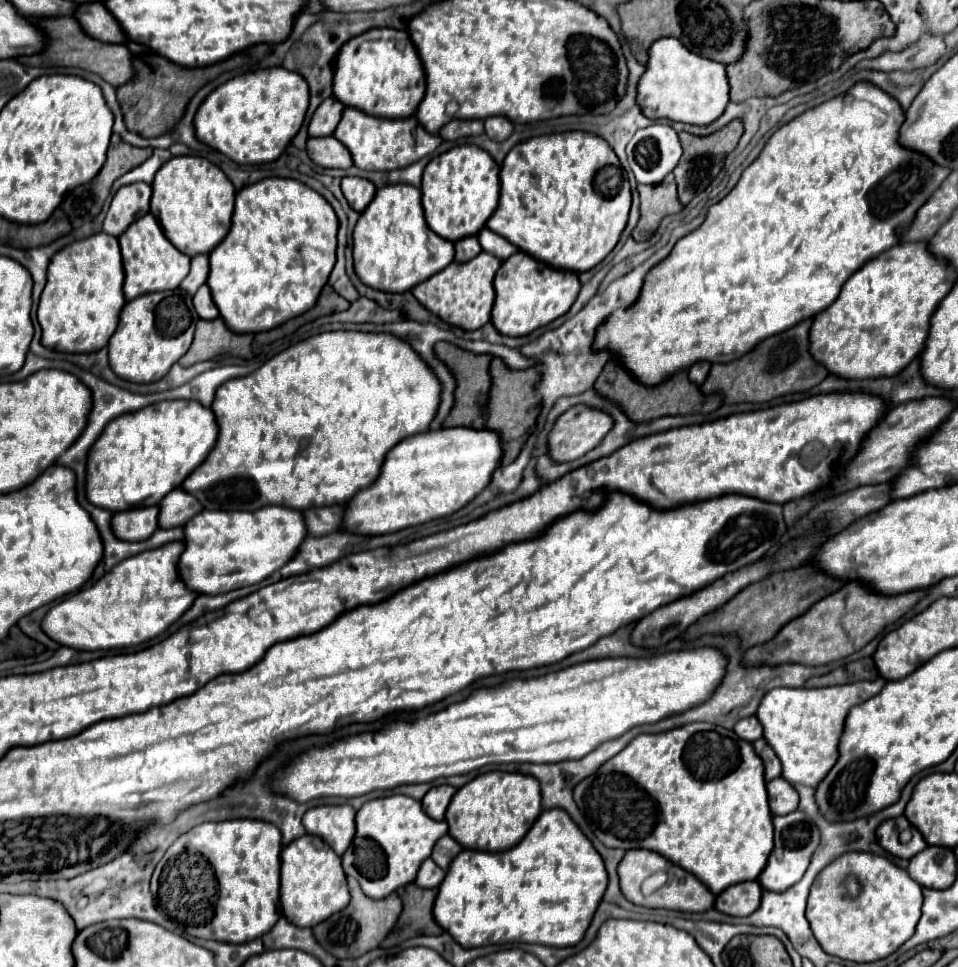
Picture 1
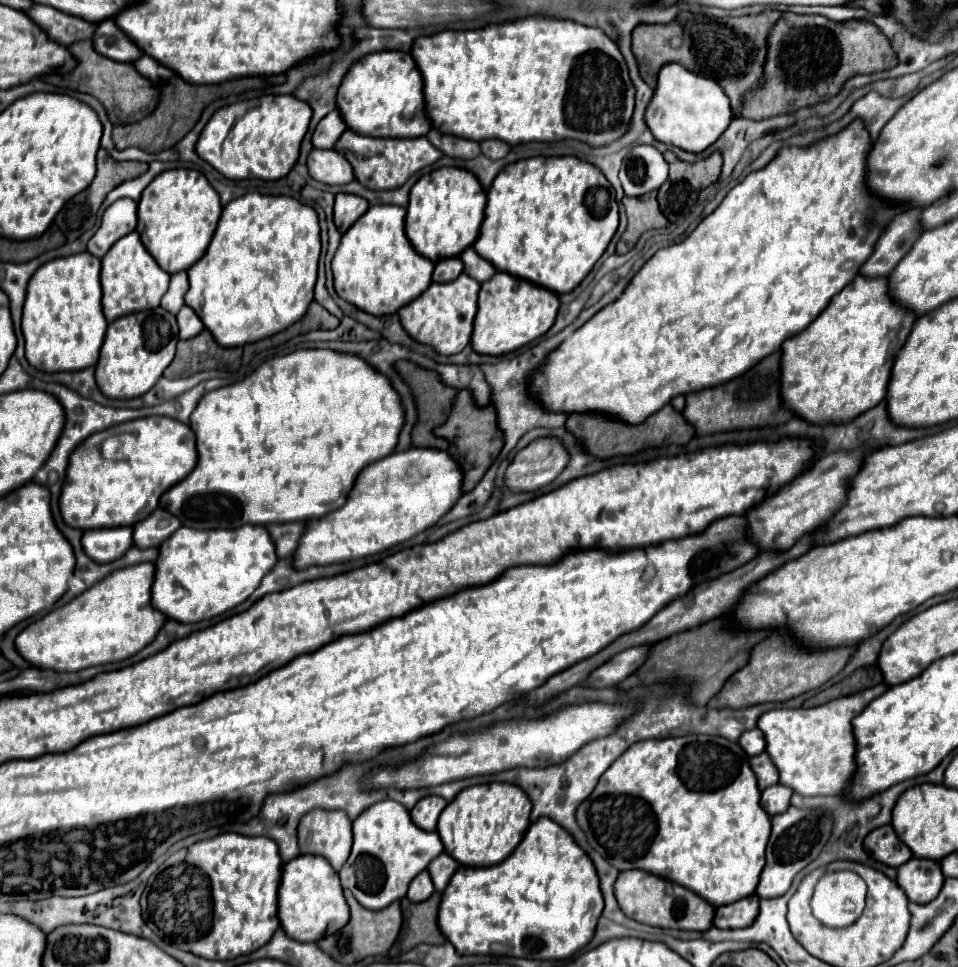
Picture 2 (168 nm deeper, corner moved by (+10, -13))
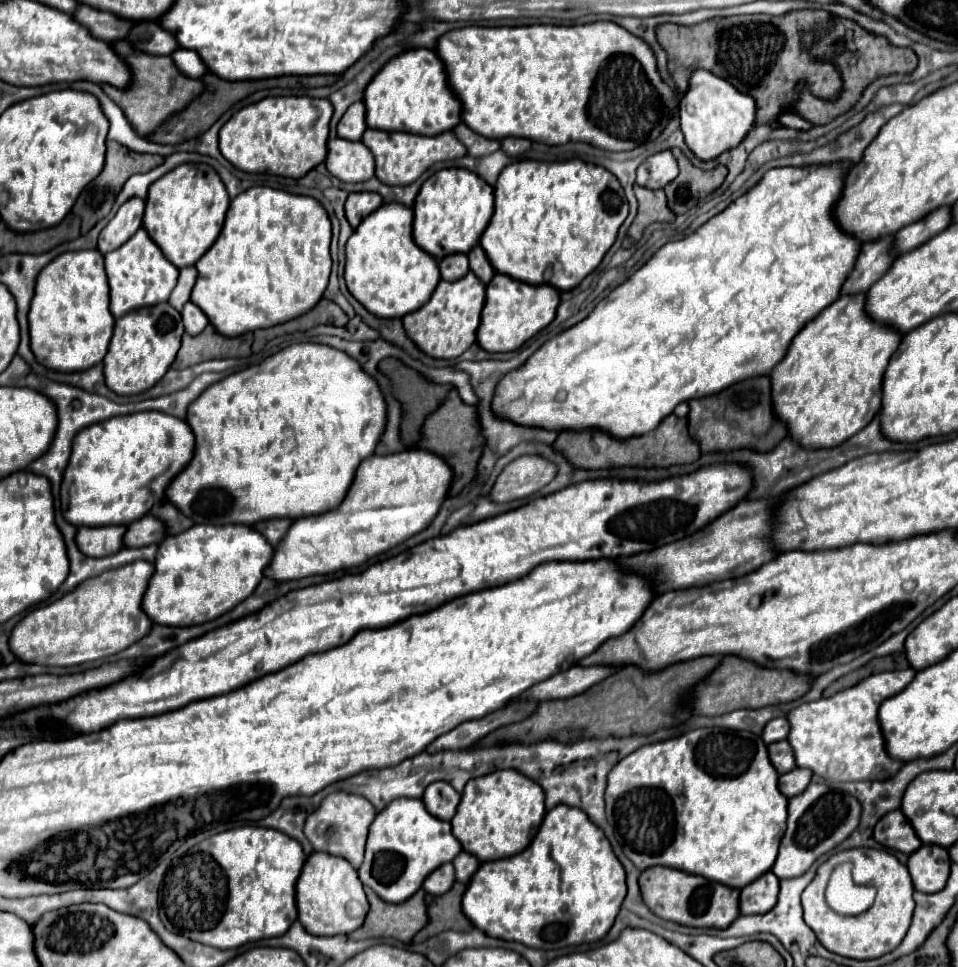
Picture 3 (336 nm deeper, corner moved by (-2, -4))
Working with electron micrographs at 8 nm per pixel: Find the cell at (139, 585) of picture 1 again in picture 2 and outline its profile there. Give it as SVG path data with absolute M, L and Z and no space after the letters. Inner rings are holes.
M151 562L115 570L69 604L31 622L15 638L15 650L31 666L55 672L79 672L99 664L121 662L137 654L165 624L163 614L151 606L153 574L155 566Z

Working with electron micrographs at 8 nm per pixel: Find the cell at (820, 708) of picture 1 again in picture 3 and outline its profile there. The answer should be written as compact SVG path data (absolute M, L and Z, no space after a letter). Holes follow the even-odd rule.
M913 669L877 673L829 699L803 703L791 709L787 713L791 725L787 741L793 747L797 767L811 769L825 781L873 781L895 775L903 763L891 759L885 751L877 709L883 699L905 689L913 675Z

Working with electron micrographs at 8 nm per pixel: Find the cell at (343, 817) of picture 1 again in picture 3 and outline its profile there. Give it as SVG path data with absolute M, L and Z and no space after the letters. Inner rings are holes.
M335 791L331 795L327 795L321 801L321 805L307 817L303 831L305 831L305 837L309 839L309 843L313 845L313 851L339 855L339 857L347 859L355 869L359 869L359 863L363 861L365 841L367 841L365 831L369 829L373 819L375 819L375 809L365 797L345 793L345 791Z

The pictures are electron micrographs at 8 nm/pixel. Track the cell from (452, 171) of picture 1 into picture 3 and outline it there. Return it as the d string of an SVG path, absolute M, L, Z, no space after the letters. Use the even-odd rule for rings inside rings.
M441 169L423 183L413 213L413 239L423 251L435 259L443 259L451 253L467 253L479 243L493 217L493 187L469 169Z

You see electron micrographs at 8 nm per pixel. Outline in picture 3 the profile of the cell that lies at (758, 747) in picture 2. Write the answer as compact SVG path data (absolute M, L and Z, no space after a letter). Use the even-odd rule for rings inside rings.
M777 717L777 719L771 719L771 721L765 725L761 739L763 739L765 745L771 745L771 743L775 743L775 741L783 741L783 739L787 737L787 733L789 733L789 723L787 723L787 719L785 719L785 717Z

